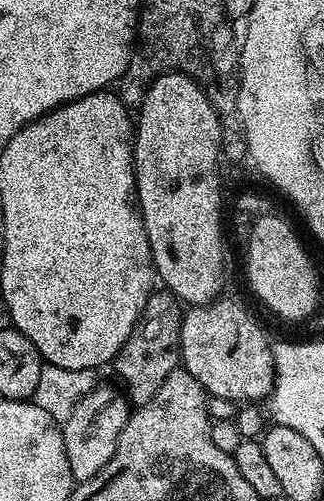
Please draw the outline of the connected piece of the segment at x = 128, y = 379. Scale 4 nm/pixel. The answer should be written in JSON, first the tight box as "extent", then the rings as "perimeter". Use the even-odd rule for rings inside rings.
{"extent":[111,289,182,405],"perimeter":[[[157,289],[149,295],[135,329],[127,337],[111,364],[112,370],[117,370],[117,375],[121,378],[120,386],[130,404],[140,405],[151,401],[159,385],[163,385],[167,373],[175,370],[175,352],[181,346],[182,314],[180,300],[172,292]]]}

